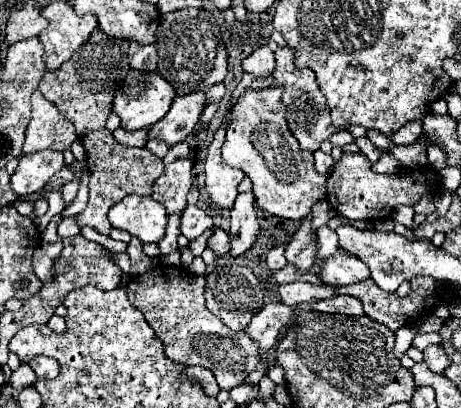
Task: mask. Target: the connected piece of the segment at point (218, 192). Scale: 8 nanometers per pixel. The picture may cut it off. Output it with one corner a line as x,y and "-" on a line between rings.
227,121
215,131
215,139
209,145
207,151
207,159
205,159
205,189
209,191
213,203
221,209
231,209
233,201
237,197
237,185
241,183
241,179
245,177
245,173
241,169
233,169
229,167
223,159
221,159
221,147
225,141
225,129
227,129

